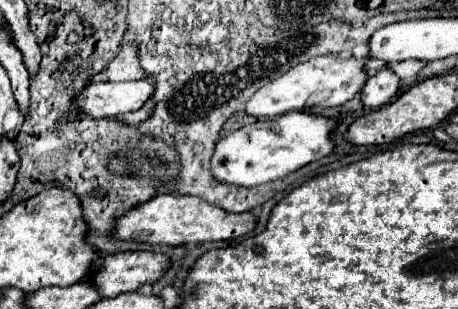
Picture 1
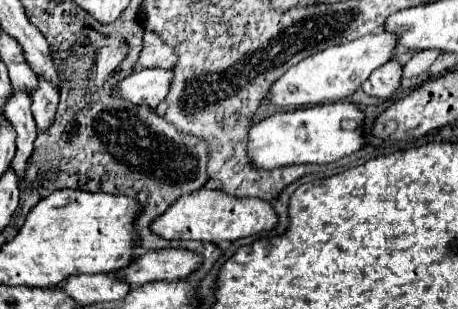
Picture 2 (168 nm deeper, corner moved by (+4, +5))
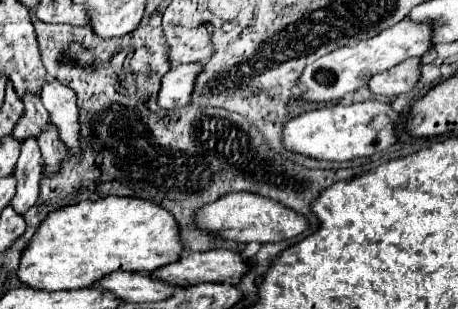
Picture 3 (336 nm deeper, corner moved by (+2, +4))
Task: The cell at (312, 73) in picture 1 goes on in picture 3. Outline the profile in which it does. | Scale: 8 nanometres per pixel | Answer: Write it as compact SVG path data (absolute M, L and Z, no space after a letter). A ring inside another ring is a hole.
M402 19L400 23L384 29L372 39L360 41L354 47L342 47L336 49L312 65L308 65L298 79L298 85L304 85L308 91L302 93L308 101L338 101L344 99L348 93L354 93L358 87L368 85L370 77L376 73L382 73L398 63L402 63L408 57L422 57L432 49L432 27L426 23L418 23L412 19Z

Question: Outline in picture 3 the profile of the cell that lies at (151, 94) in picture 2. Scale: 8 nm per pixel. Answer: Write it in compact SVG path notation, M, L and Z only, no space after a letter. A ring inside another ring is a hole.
M186 63L168 71L162 79L158 105L164 109L176 109L188 105L190 95L194 91L194 83L202 71L204 67L200 63Z

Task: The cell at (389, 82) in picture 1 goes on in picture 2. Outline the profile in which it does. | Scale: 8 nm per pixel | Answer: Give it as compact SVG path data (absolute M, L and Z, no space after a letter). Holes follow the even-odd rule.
M390 60L384 66L376 68L366 78L362 90L374 98L390 98L398 90L400 78L402 78L402 66L396 60Z

